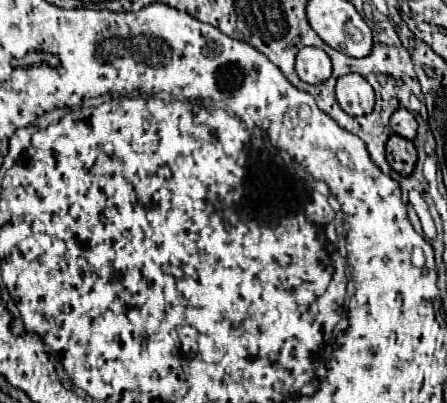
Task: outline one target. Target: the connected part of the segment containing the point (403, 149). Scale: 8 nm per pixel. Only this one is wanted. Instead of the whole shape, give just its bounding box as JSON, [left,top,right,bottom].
[387,135,417,175]

